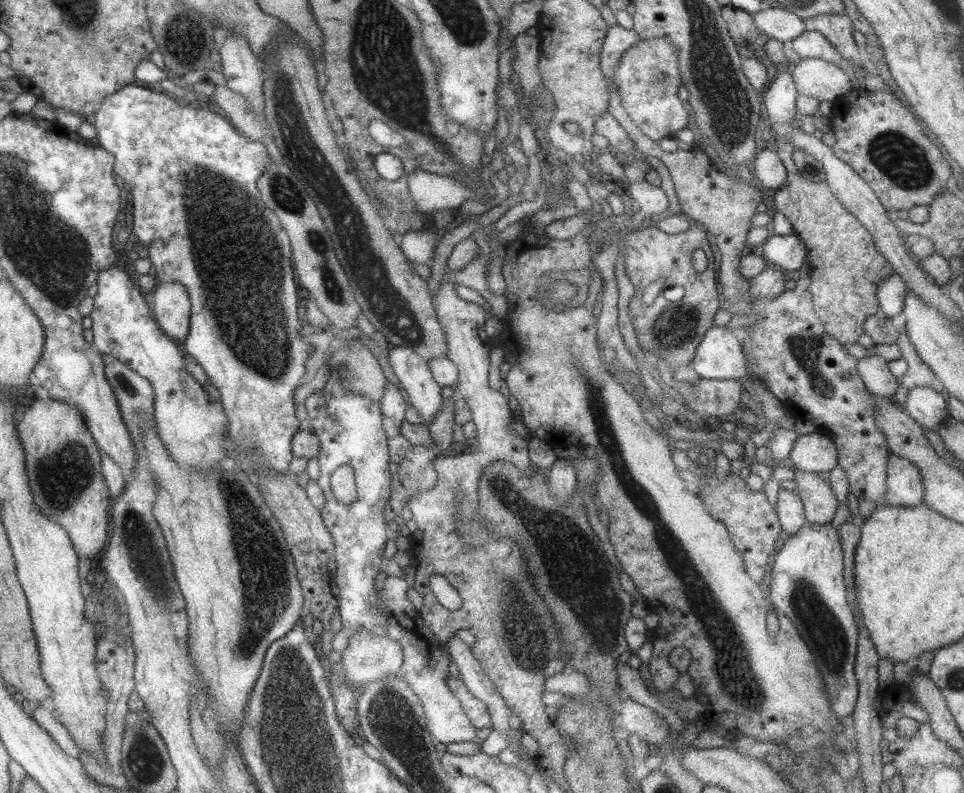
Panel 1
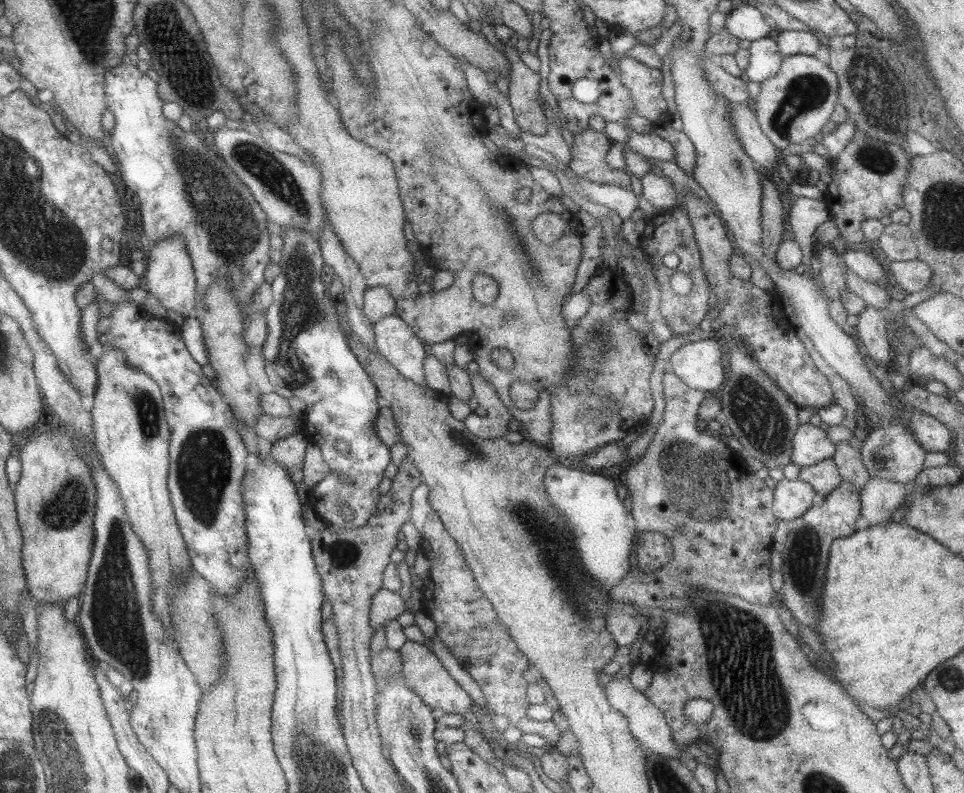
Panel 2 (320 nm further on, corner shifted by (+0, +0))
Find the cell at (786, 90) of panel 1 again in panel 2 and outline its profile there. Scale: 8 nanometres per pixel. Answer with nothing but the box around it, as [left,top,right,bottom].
[743,36,783,83]

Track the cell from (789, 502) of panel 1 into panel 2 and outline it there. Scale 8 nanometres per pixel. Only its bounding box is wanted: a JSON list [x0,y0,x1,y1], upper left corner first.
[773,479,815,522]

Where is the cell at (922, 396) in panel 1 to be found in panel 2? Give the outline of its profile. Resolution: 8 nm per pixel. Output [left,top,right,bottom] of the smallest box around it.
[859,421,926,487]

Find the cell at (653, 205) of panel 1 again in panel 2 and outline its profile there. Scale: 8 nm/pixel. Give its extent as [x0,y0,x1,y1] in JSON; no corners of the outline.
[640,171,679,209]

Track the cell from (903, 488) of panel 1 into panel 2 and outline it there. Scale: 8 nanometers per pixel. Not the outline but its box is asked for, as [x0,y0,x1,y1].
[860,479,909,526]

